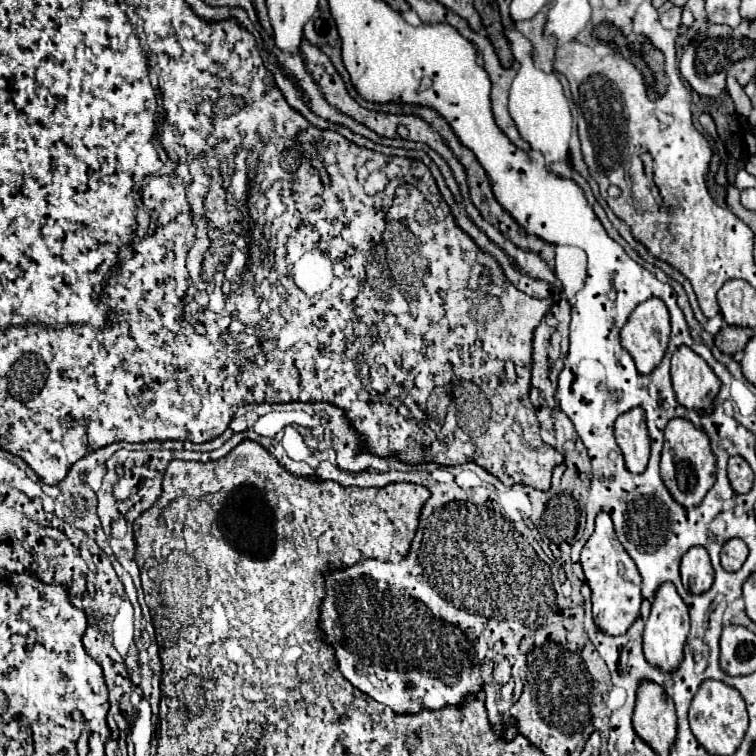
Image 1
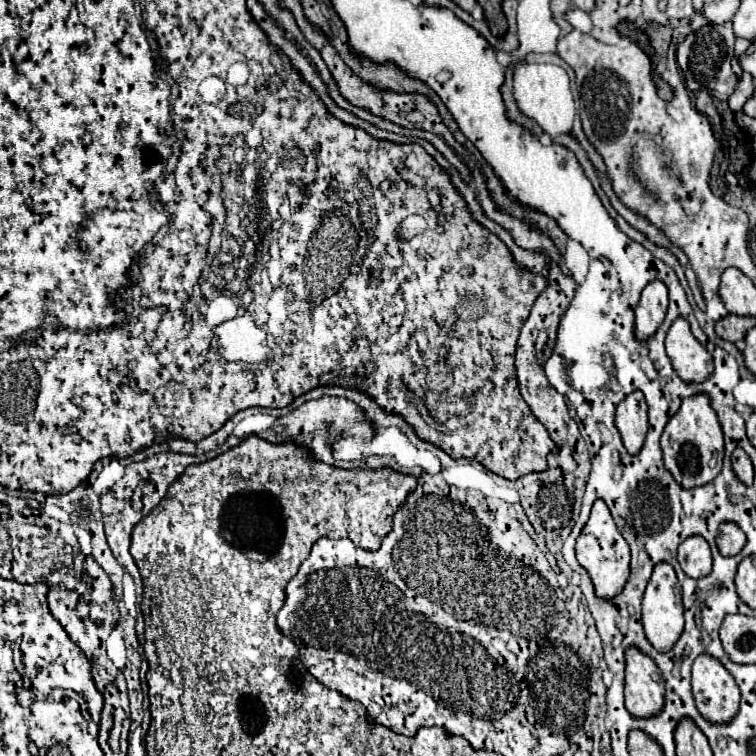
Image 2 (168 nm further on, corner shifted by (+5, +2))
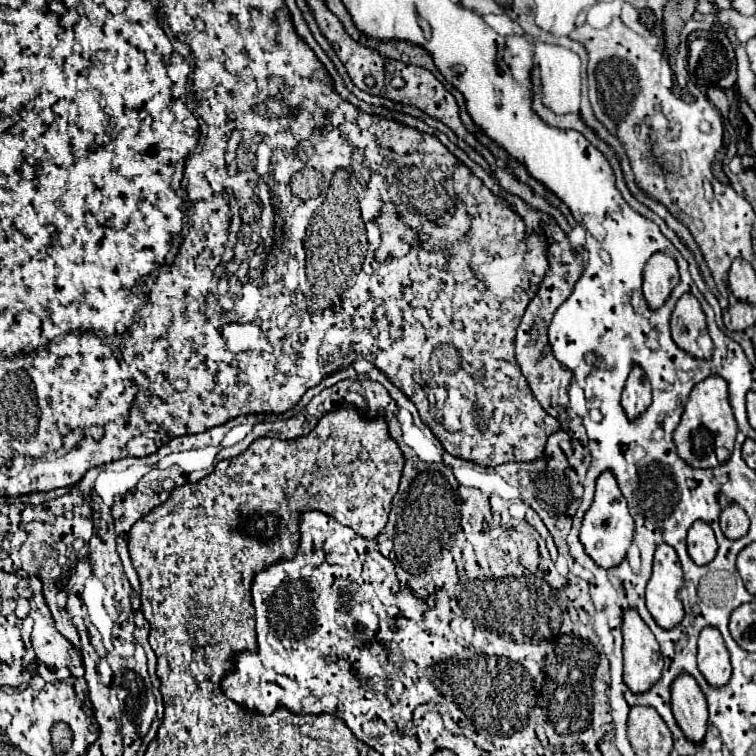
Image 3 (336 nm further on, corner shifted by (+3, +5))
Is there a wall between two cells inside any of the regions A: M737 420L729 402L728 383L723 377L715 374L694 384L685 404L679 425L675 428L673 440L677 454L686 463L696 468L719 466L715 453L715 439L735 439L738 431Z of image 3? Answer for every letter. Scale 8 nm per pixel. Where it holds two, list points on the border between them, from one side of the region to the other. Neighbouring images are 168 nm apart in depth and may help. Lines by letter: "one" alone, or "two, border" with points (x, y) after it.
A: one

